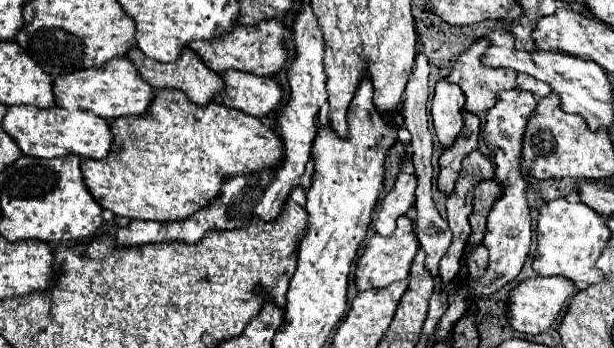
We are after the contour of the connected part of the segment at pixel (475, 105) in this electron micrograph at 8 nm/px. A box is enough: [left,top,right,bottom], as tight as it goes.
[449,39,517,115]

